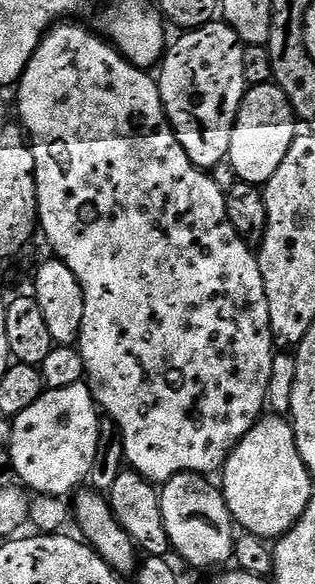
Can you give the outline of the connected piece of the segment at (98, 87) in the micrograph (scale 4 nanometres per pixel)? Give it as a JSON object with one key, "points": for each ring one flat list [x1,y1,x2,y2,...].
{"points":[[76,20,53,25,38,44,30,64,26,64,16,90,19,121,30,139,36,169,38,226,52,245,59,261,74,272,86,300,86,316,82,316,82,332,78,349,84,361,84,373,97,407,110,419,124,442,124,461,137,474,153,484,169,482,179,474,202,474,223,471,232,450,254,428,266,410,266,388,270,384,270,368,274,343,270,328,270,308,266,304,266,288,262,288,260,259,236,235,228,219,228,200,215,177,200,170,178,144,162,104,157,79,147,69,130,64,103,37,91,34]]}

